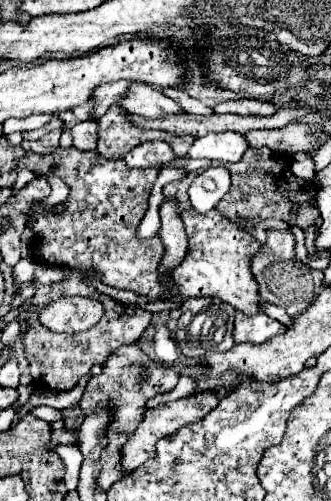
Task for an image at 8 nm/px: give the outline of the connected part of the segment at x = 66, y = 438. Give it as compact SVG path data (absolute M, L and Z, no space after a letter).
M61 428L61 430L53 430L51 448L55 448L57 444L79 444L79 442L77 442L77 436L73 436L65 428Z

